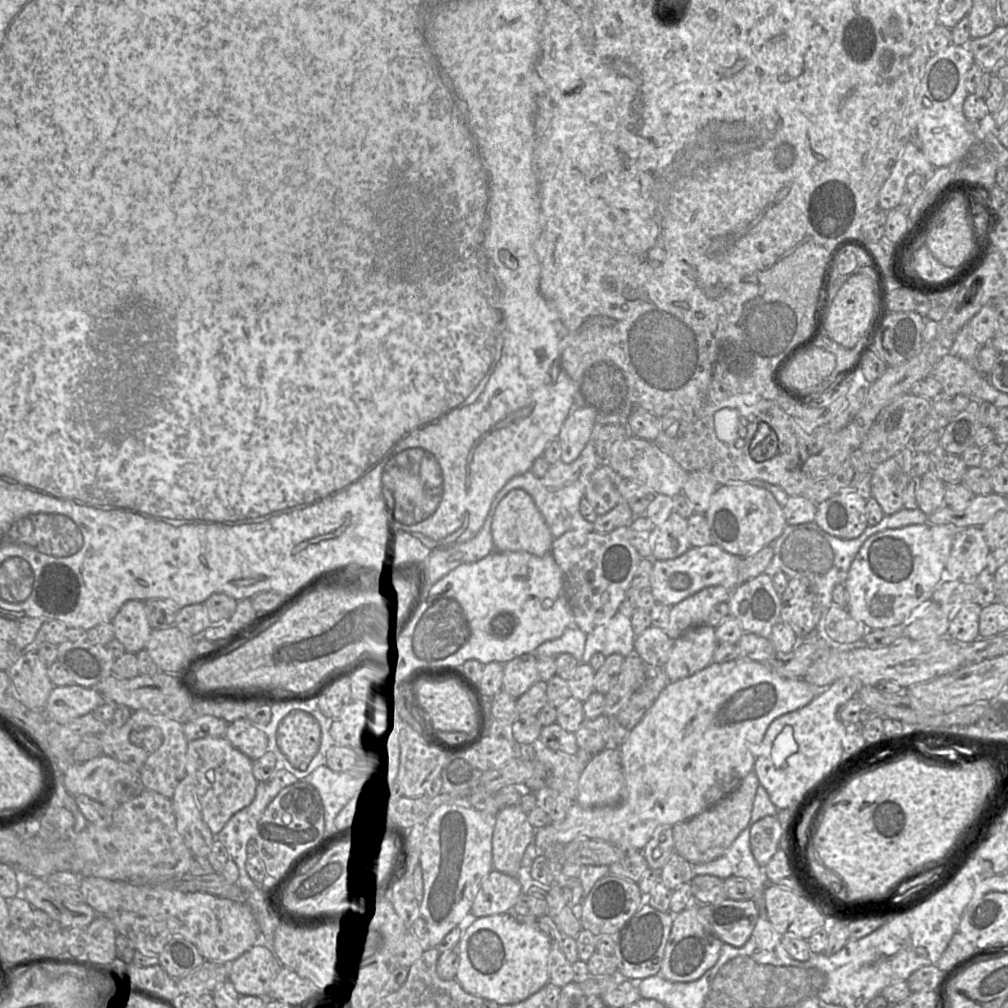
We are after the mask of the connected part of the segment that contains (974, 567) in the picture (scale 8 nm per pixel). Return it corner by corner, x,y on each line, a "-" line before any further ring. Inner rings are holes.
981,527
961,528
945,566
948,579
975,582
977,576
987,568
989,552

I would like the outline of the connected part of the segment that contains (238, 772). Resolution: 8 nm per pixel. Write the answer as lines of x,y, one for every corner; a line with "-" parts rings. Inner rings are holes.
204,737
188,742
186,774
191,778
202,817
215,836
234,814
254,800
259,782
253,775
252,763
225,737

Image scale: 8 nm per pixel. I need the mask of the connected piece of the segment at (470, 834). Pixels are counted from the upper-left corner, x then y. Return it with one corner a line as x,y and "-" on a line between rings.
463,802
440,805
425,822
419,863
423,872
420,916
427,924
426,950
437,947
444,937
471,912
483,880
494,869
492,836
494,817

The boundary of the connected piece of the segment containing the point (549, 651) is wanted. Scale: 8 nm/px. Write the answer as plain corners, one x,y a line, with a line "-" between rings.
572,625
557,639
549,640
534,650
536,659
541,656
556,657
561,653
569,653
579,662
583,661
587,634

